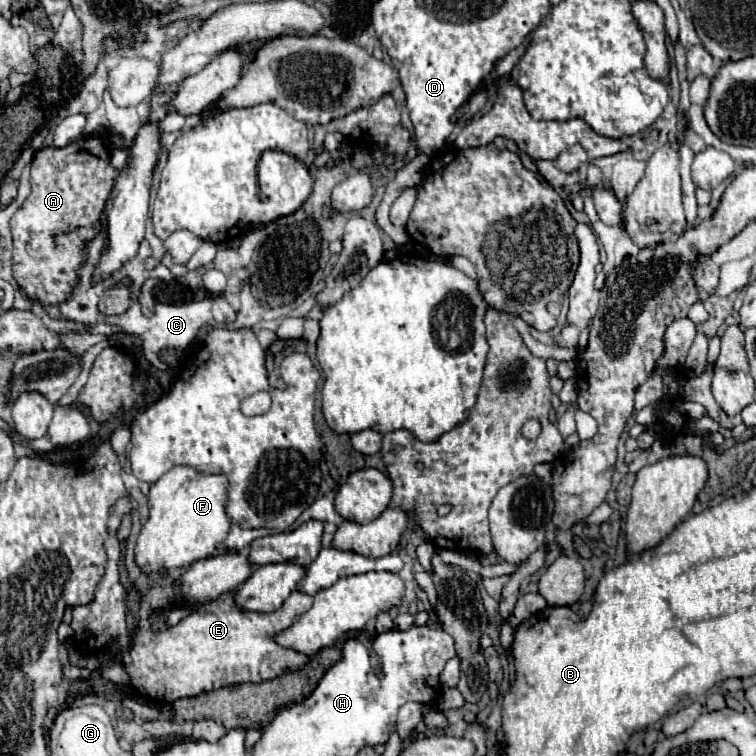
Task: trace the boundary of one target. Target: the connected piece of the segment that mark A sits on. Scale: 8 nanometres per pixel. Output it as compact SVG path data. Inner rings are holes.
M79 137L73 145L73 153L61 153L59 147L43 147L31 163L31 195L13 215L13 275L21 287L23 297L35 297L39 303L57 305L69 297L77 281L77 271L81 267L81 249L87 239L101 229L103 205L111 193L115 169L109 165L109 151L99 139Z

